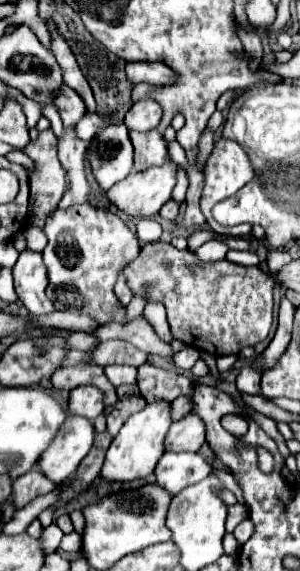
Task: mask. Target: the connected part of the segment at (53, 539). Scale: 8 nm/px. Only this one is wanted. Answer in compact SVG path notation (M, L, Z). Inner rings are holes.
M52 523L48 529L44 529L44 531L42 531L40 541L44 543L44 549L46 549L48 553L52 553L52 551L56 551L56 549L58 549L58 545L60 545L60 539L62 539L62 537L64 537L62 529L60 529L56 523Z

